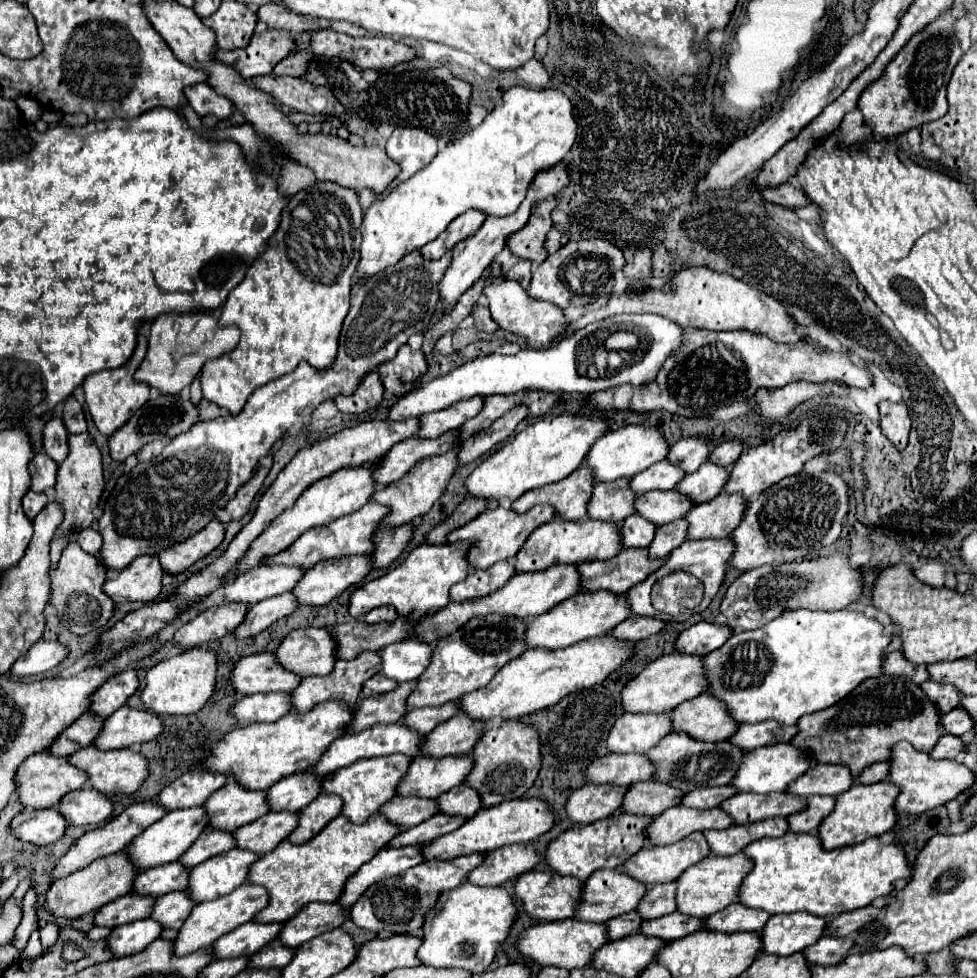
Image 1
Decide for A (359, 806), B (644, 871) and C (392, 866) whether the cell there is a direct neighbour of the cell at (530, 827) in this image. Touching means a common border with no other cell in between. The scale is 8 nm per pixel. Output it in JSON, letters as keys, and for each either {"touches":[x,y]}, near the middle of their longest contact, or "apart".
{"A":"apart","B":"apart","C":{"touches":[422,852]}}

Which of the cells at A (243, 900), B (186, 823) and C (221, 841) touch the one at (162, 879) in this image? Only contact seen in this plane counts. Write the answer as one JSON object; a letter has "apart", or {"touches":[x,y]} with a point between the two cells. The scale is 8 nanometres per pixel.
{"A":"apart","B":{"touches":[159,864]},"C":{"touches":[184,864]}}

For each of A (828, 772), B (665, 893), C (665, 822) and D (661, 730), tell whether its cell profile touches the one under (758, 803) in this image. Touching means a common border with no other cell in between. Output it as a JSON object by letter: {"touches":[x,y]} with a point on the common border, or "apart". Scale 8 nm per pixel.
{"A":{"touches":[796,794]},"B":"apart","C":{"touches":[727,814]},"D":"apart"}

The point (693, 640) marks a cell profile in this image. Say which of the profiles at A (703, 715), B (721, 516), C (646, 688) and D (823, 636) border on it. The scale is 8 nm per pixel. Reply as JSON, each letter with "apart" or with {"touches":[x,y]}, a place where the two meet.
{"A":"apart","B":"apart","C":{"touches":[691,653]},"D":{"touches":[720,646]}}

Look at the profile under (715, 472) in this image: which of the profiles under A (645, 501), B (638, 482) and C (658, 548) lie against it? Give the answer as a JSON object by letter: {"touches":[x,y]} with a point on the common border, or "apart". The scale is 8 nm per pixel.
{"A":{"touches":[686,493]},"B":{"touches":[680,480]},"C":"apart"}

